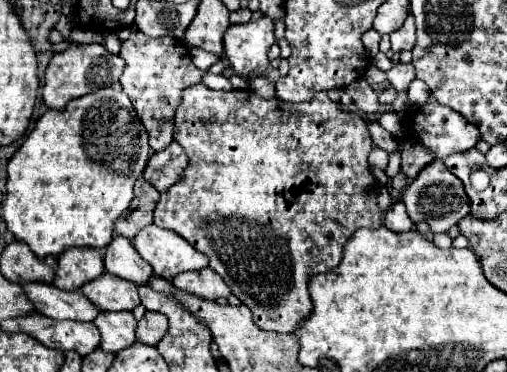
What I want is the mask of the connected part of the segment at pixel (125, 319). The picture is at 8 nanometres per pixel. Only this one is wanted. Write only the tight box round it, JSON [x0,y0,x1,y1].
[95,311,137,355]

